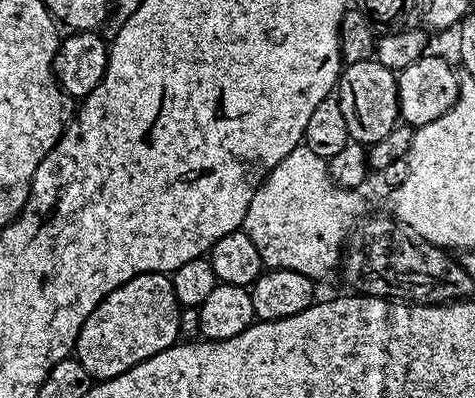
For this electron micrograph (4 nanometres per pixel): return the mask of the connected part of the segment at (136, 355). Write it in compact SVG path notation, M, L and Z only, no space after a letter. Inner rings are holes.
M146 272L140 276L135 276L117 290L110 292L93 310L93 314L89 314L89 318L81 326L79 337L75 343L74 359L79 360L81 366L85 366L85 370L95 382L108 380L117 374L125 374L125 370L153 358L153 354L171 347L180 339L180 307L180 304L175 301L173 286L168 273Z

